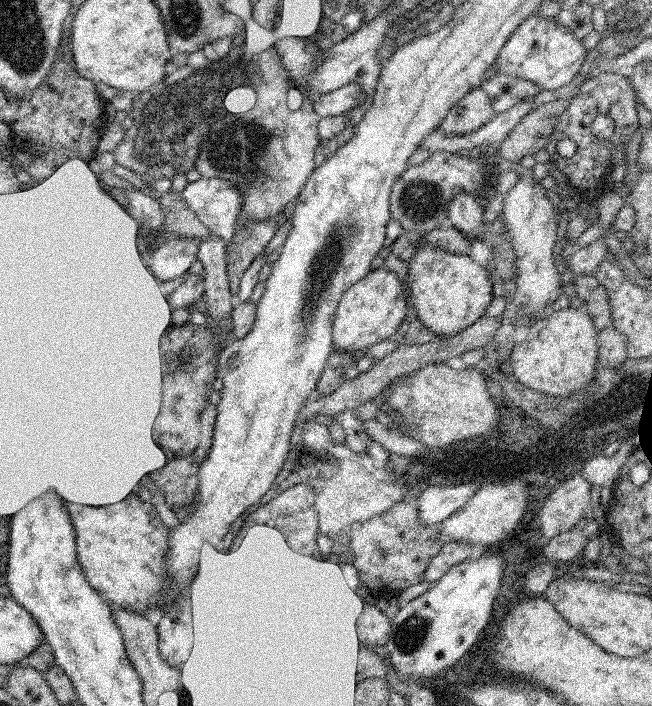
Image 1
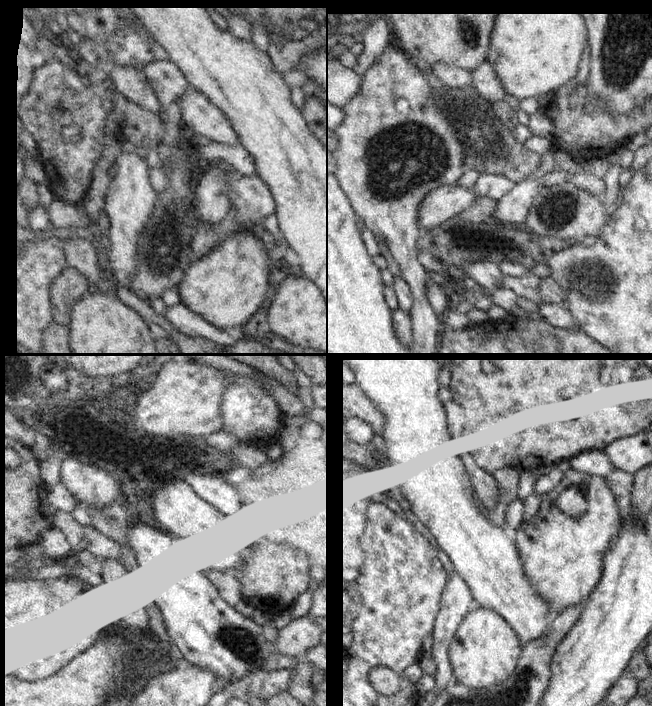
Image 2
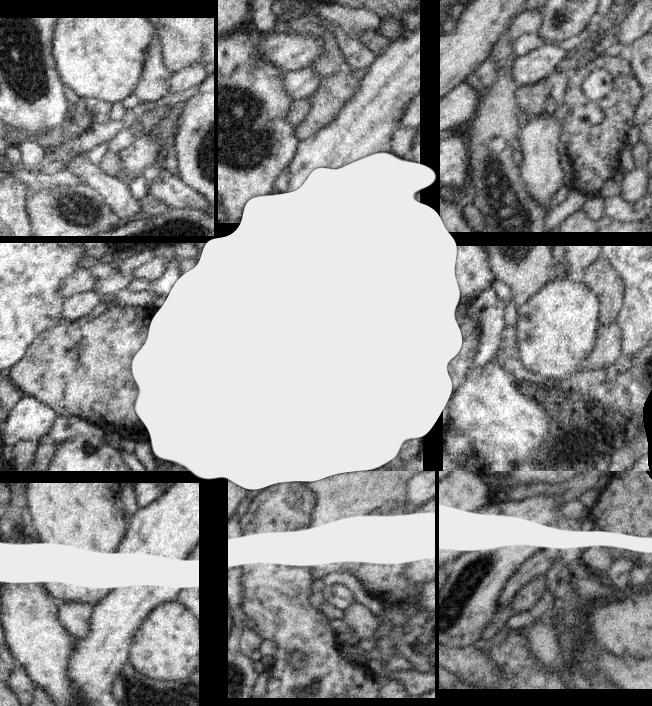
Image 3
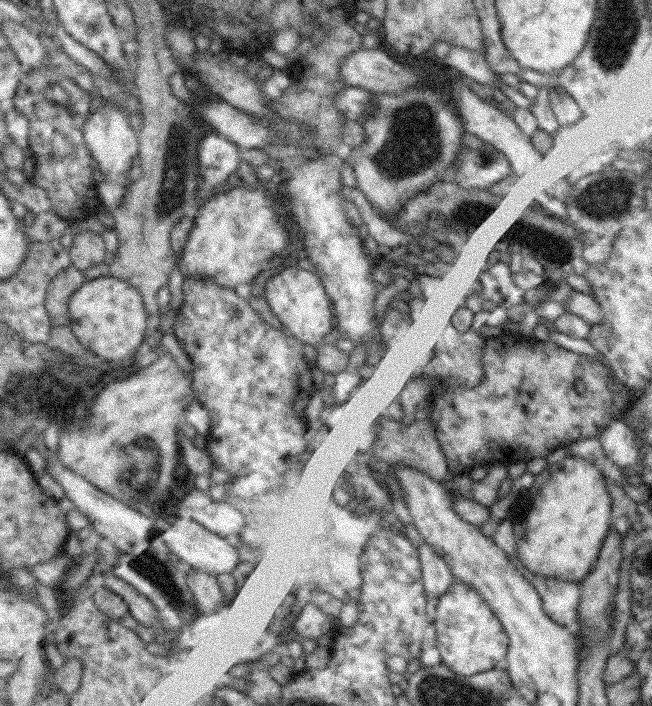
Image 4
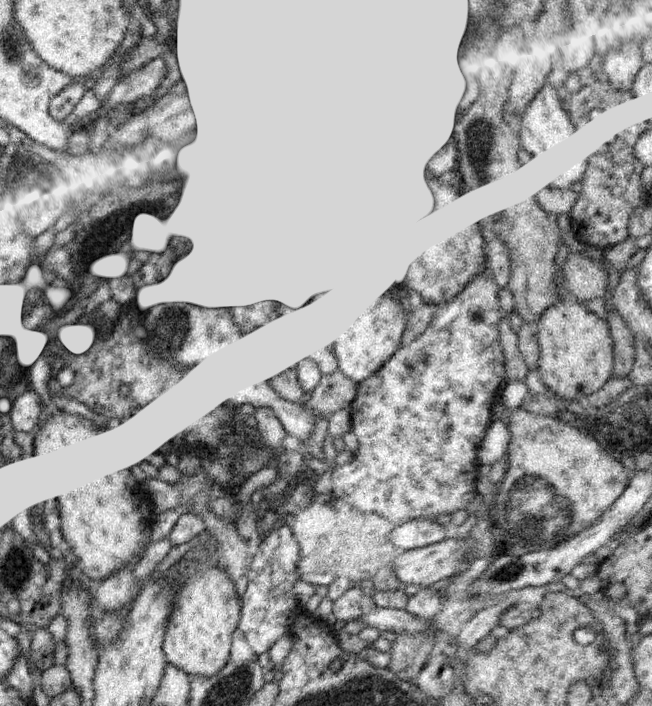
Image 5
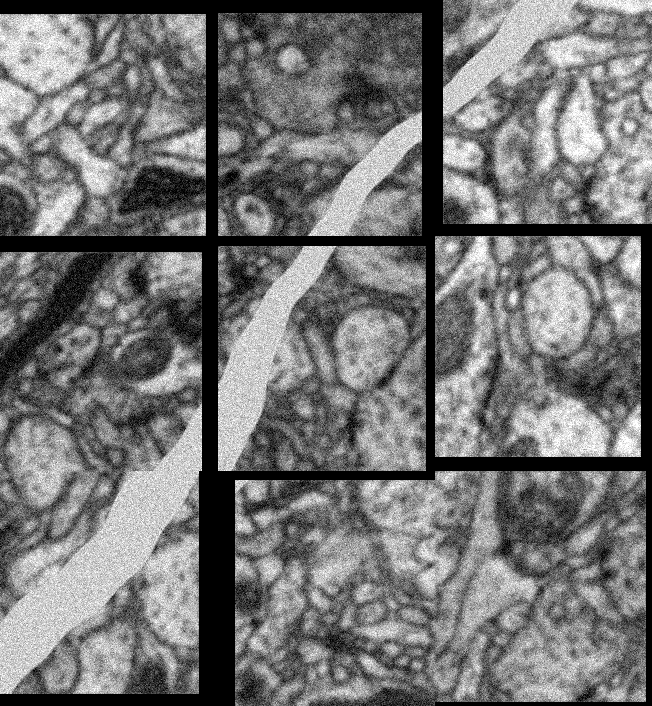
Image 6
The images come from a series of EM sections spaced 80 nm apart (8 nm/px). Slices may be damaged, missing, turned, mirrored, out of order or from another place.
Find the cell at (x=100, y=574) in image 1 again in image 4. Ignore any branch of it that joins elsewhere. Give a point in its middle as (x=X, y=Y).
(x=559, y=525)

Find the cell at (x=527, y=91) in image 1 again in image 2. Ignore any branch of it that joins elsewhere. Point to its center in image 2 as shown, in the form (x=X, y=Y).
(x=167, y=81)

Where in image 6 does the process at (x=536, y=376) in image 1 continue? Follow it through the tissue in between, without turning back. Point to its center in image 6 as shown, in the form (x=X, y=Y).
(x=558, y=311)

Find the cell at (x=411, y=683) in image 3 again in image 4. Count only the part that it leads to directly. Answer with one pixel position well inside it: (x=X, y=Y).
(x=119, y=676)

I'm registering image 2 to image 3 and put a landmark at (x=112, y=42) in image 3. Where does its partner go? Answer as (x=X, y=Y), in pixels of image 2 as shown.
(x=534, y=38)

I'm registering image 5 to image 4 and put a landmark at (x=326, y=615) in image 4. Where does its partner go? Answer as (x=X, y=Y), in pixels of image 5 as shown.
(x=342, y=600)

